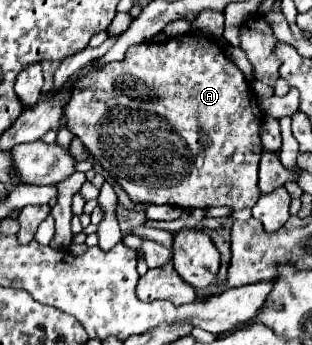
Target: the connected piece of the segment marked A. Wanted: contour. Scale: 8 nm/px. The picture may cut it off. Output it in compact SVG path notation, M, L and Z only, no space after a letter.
M195 33L173 37L169 43L145 41L129 47L125 59L107 63L103 69L85 65L73 83L71 101L65 105L67 127L133 201L181 209L227 205L237 211L253 207L261 197L257 167L263 151L259 137L263 113L245 75L225 57L217 41L199 39Z

